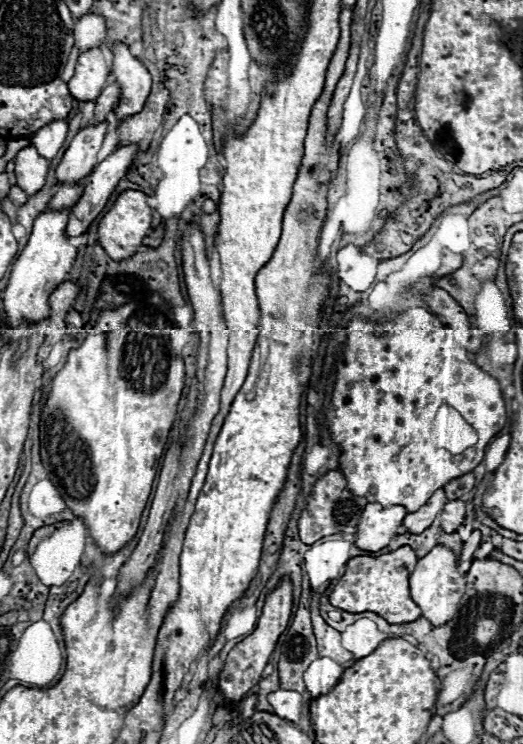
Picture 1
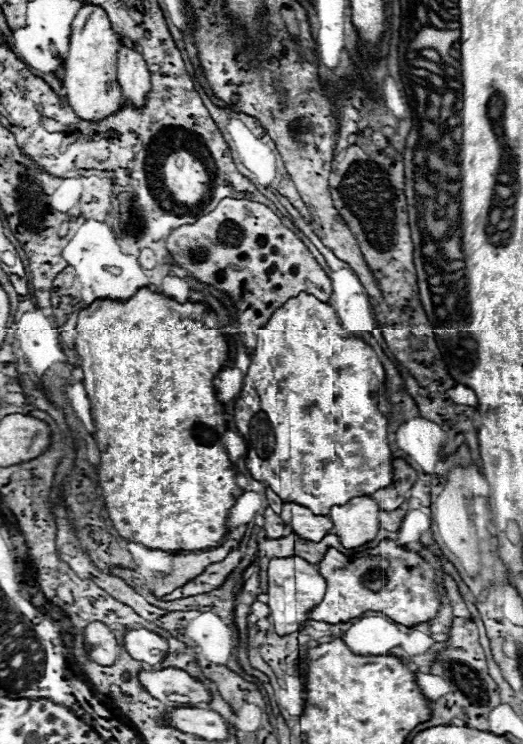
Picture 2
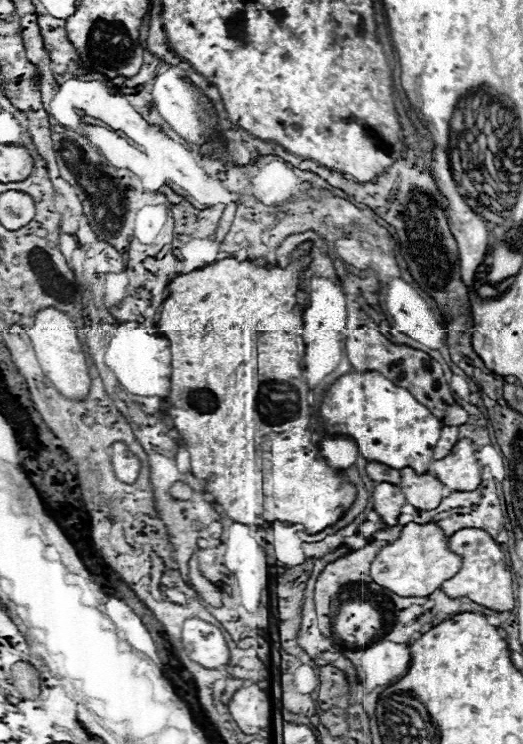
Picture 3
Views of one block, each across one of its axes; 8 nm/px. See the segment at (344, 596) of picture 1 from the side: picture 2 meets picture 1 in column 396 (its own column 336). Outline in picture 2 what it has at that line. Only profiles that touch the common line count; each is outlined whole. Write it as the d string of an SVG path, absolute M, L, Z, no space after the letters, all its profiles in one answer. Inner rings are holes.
M382 540L376 548L344 556L336 548L330 548L324 560L318 564L320 574L326 578L324 600L310 612L312 620L340 624L362 616L364 612L382 612L390 620L404 626L416 626L430 622L442 602L438 592L438 574L434 566L418 552L408 552L396 540Z

